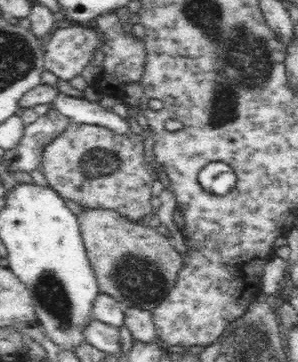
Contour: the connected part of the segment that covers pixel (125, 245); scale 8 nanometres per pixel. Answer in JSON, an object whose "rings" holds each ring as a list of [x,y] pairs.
{"rings":[[[85,209],[78,216],[78,221],[79,226],[81,226],[88,261],[97,277],[100,294],[109,295],[122,303],[127,299],[121,293],[121,289],[117,289],[117,283],[115,283],[115,275],[113,273],[115,273],[117,265],[125,257],[135,255],[135,249],[137,249],[137,257],[147,259],[149,263],[153,263],[161,271],[161,275],[163,275],[163,279],[165,279],[169,290],[171,290],[171,287],[174,287],[177,275],[181,271],[180,269],[184,265],[184,262],[181,255],[173,249],[172,239],[164,237],[154,228],[149,228],[138,222],[128,221],[124,215],[116,213],[111,209]]]}

